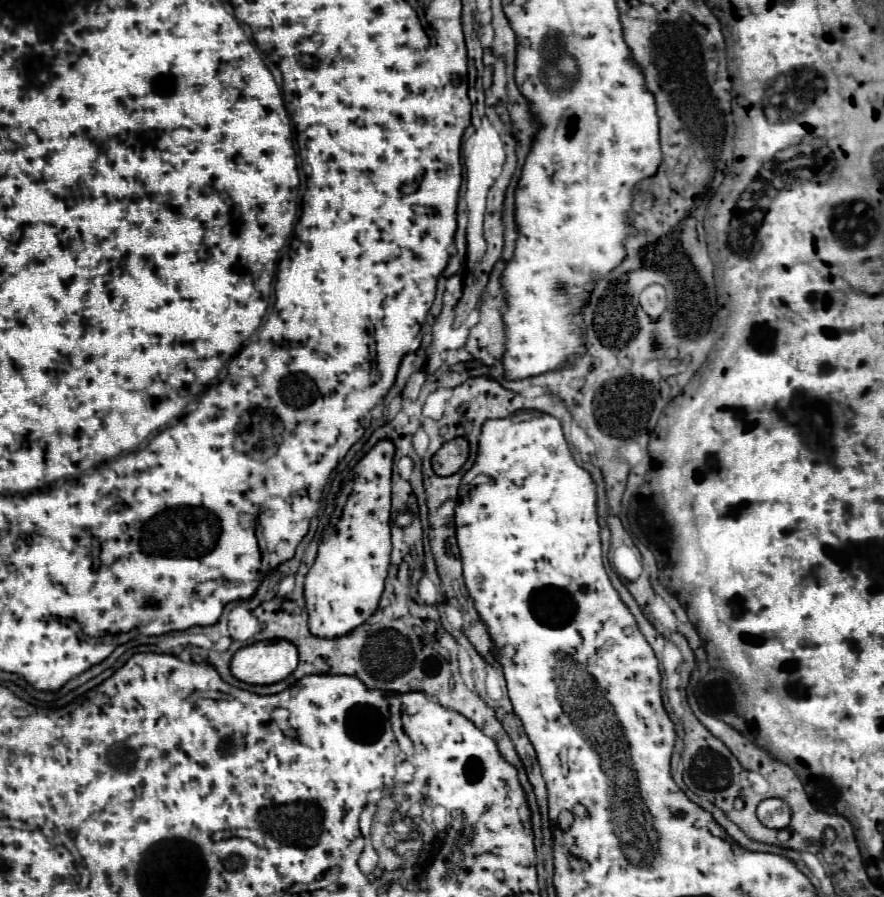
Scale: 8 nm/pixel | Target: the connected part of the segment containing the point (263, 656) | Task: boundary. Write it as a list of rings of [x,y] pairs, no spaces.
[[[269,640],[243,646],[231,660],[231,674],[249,684],[285,680],[299,664],[299,652],[289,640]]]

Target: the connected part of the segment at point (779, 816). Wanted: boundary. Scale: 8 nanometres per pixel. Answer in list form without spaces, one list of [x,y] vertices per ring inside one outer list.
[[[767,798],[757,806],[757,818],[767,828],[781,830],[781,828],[787,828],[791,822],[791,808],[781,798]]]

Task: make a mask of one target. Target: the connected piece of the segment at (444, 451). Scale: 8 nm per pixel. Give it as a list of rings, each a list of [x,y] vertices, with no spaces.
[[[453,438],[445,442],[433,456],[433,470],[439,476],[451,476],[465,464],[467,456],[469,456],[467,438]]]

